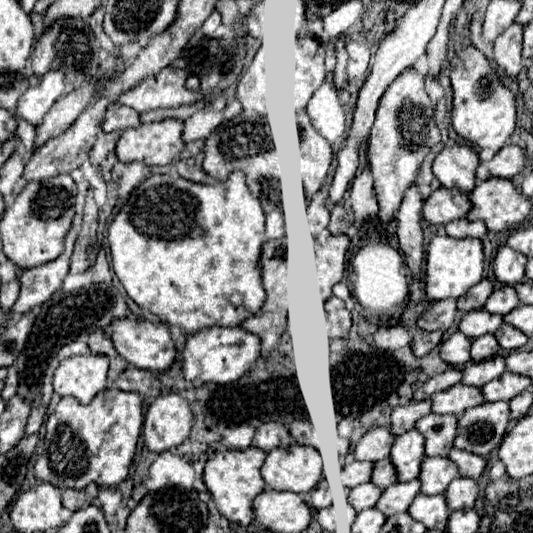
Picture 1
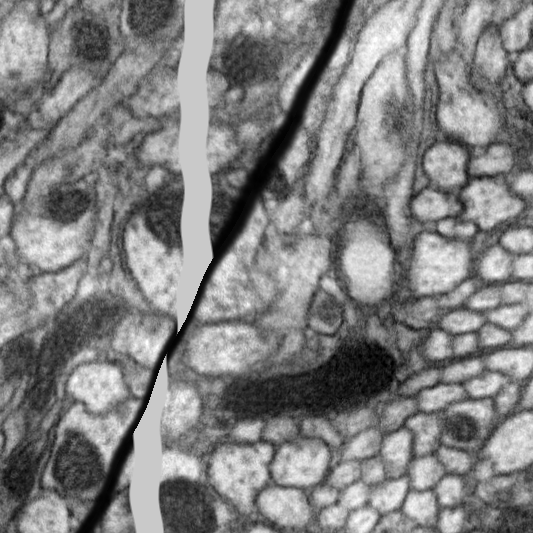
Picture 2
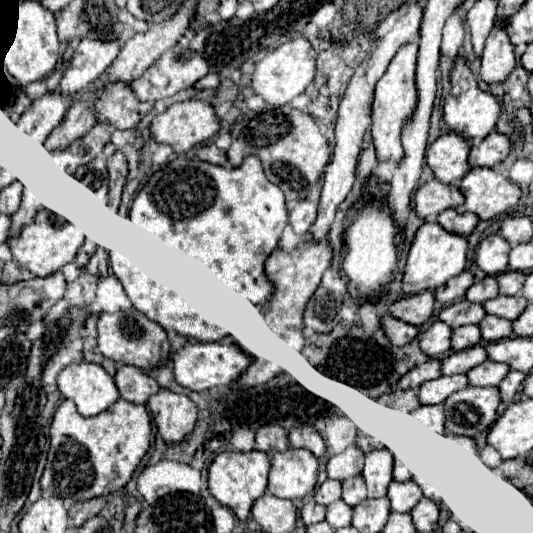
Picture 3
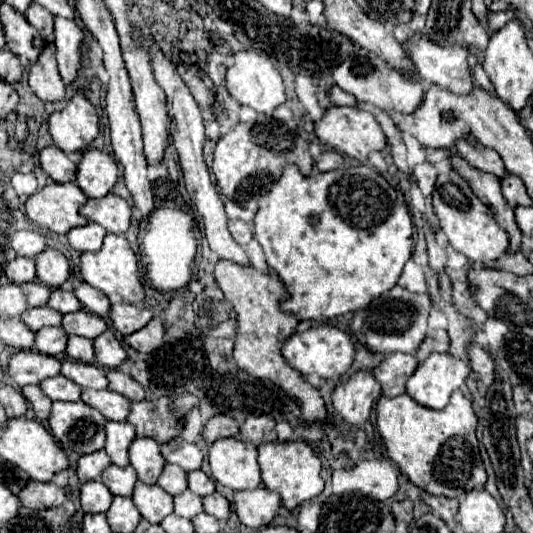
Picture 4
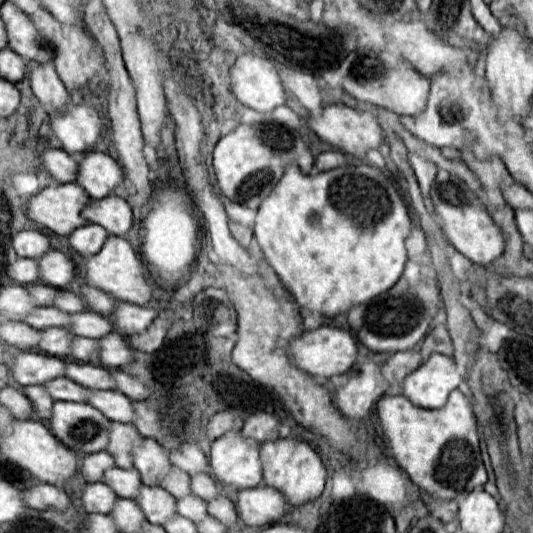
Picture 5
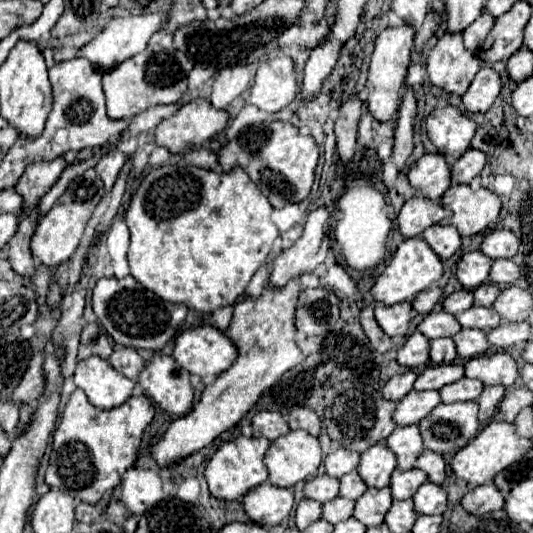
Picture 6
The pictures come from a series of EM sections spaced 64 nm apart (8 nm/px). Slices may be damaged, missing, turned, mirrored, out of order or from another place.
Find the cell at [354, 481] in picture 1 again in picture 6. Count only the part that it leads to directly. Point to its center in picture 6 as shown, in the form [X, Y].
[323, 488]

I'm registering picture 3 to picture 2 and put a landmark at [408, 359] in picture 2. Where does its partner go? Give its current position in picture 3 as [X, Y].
[409, 354]

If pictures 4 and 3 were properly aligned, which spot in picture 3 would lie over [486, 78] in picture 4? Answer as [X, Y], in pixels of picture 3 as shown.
[57, 64]

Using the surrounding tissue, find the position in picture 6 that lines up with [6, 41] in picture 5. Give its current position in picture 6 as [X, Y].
[526, 41]

